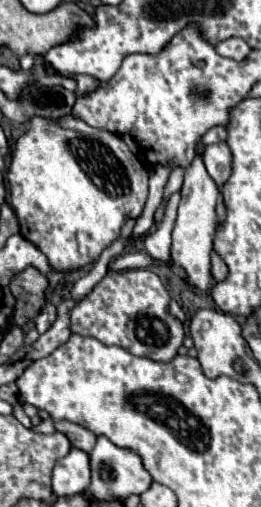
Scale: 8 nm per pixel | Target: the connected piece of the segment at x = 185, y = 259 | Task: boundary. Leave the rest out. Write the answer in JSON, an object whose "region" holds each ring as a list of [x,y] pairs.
{"region":[[[196,155],[186,169],[184,185],[182,185],[182,199],[178,205],[178,217],[172,231],[172,261],[174,265],[180,265],[188,273],[188,281],[202,289],[202,293],[210,291],[212,275],[210,275],[210,251],[212,251],[212,239],[216,233],[216,205],[220,199],[220,189],[214,183],[214,179],[208,175],[202,155]]]}

